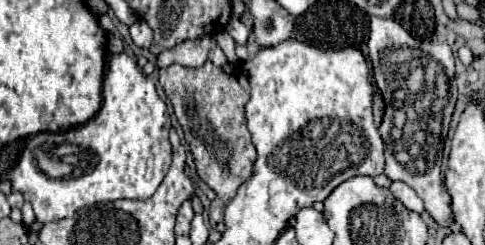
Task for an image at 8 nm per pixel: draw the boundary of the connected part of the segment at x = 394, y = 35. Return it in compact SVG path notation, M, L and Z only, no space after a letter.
M371 16L371 32L367 40L369 60L373 64L373 80L385 100L385 116L379 126L381 138L385 142L385 176L391 180L405 182L423 200L429 216L443 228L455 228L451 212L451 196L443 186L441 160L443 160L443 140L449 130L451 114L457 100L455 86L455 58L447 42L421 42L415 40L399 22L391 18Z

